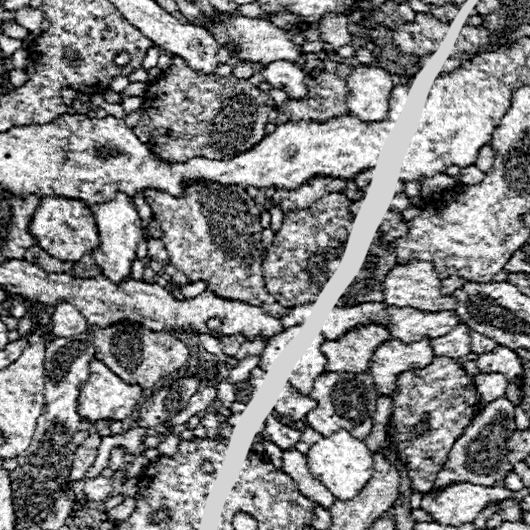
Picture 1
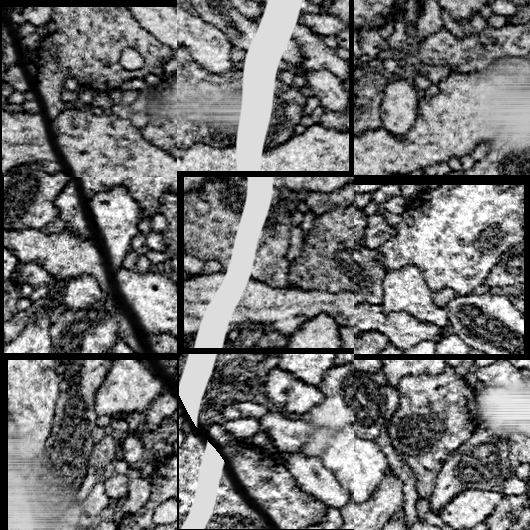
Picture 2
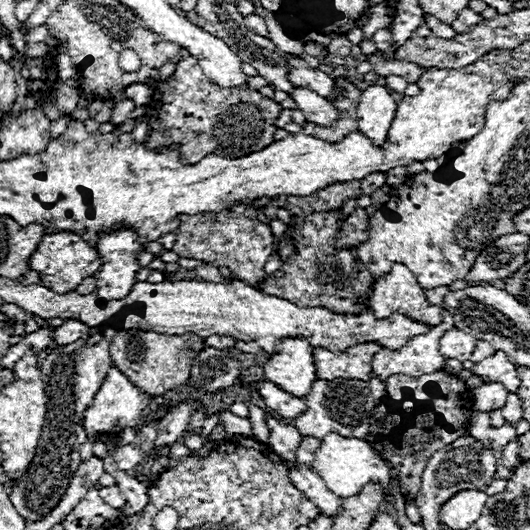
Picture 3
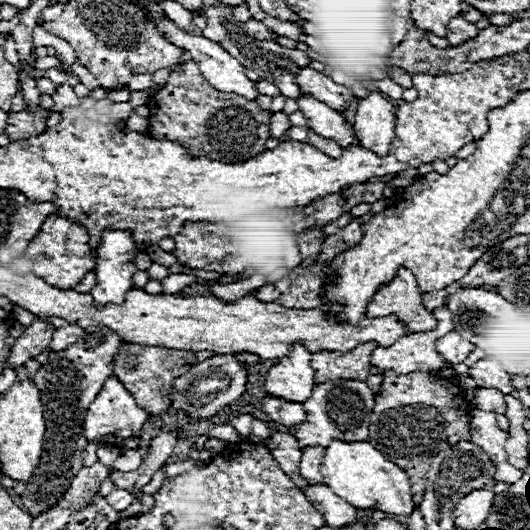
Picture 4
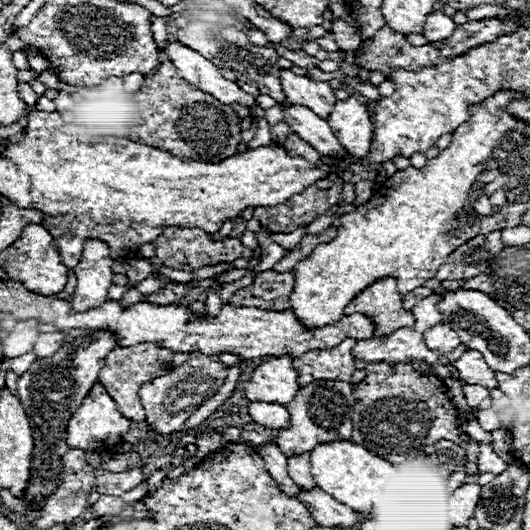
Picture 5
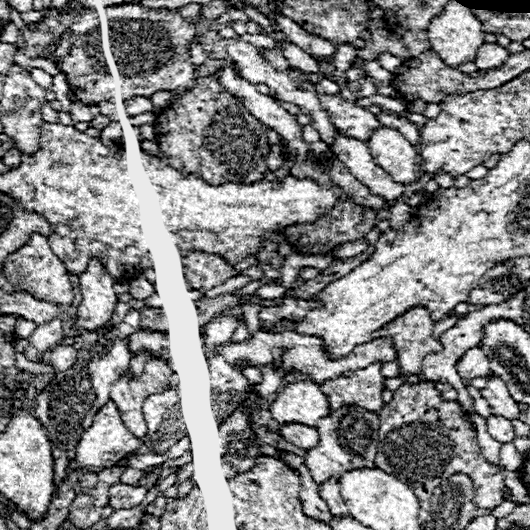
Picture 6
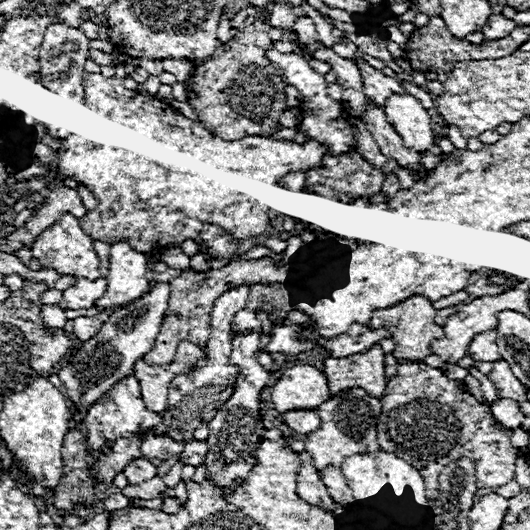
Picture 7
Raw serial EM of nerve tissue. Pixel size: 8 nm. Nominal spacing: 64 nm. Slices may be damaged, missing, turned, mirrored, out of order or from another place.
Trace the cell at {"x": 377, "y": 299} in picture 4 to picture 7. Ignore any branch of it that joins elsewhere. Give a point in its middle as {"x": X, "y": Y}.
{"x": 412, "y": 326}

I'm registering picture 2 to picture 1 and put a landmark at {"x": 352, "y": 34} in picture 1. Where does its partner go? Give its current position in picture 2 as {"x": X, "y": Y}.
{"x": 385, "y": 46}

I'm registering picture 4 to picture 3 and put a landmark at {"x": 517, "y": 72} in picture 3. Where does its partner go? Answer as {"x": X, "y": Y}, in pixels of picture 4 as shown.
{"x": 509, "y": 79}

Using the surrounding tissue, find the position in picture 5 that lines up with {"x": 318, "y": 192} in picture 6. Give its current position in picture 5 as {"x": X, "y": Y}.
{"x": 282, "y": 171}

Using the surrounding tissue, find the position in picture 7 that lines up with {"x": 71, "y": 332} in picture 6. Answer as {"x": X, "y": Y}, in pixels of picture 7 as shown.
{"x": 94, "y": 302}

